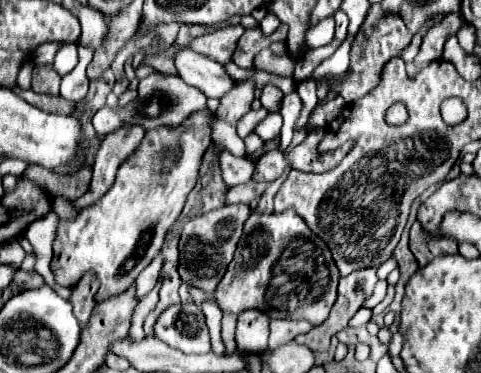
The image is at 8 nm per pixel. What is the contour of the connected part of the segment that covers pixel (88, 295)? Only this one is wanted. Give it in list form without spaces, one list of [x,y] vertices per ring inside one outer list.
[[[87,272],[87,276],[83,276],[81,280],[77,280],[75,286],[71,286],[71,296],[69,296],[69,302],[73,306],[73,312],[75,312],[75,318],[79,320],[81,328],[87,326],[89,322],[89,316],[95,308],[95,292],[99,290],[99,280],[93,272]]]

